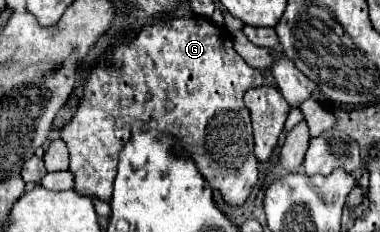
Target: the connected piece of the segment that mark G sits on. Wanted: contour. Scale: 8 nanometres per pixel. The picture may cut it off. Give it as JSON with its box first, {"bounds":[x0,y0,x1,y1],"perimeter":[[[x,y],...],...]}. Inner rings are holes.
{"bounds":[62,18,262,206],"perimeter":[[[172,18],[168,22],[154,22],[138,32],[132,44],[114,48],[112,66],[98,66],[86,80],[84,98],[62,130],[62,140],[70,152],[70,174],[74,176],[74,190],[80,196],[110,202],[112,184],[116,178],[118,152],[134,132],[160,130],[176,138],[174,154],[190,156],[198,166],[206,184],[220,192],[230,206],[242,206],[258,182],[258,160],[254,156],[254,140],[250,126],[250,112],[244,104],[244,92],[262,86],[262,74],[250,68],[232,48],[228,30],[212,24],[208,18]]]}

